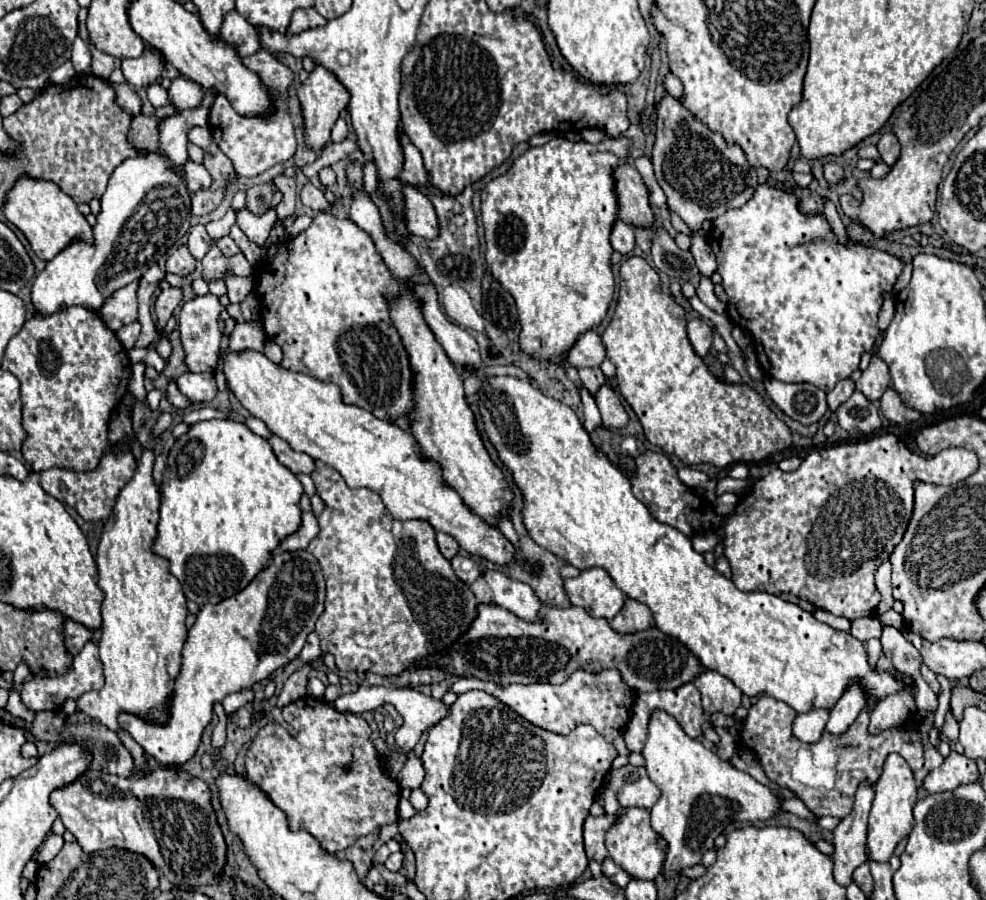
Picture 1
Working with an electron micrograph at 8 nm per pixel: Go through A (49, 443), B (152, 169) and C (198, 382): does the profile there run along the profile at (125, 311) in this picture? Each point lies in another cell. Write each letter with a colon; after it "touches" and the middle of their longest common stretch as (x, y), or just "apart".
A: touches (105, 323)
B: touches (115, 291)
C: apart

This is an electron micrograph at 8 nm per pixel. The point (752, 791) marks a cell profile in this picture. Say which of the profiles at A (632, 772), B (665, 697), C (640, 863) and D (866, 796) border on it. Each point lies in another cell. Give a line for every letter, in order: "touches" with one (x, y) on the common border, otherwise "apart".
A: touches (655, 784)
B: touches (675, 722)
C: touches (660, 837)
D: apart

